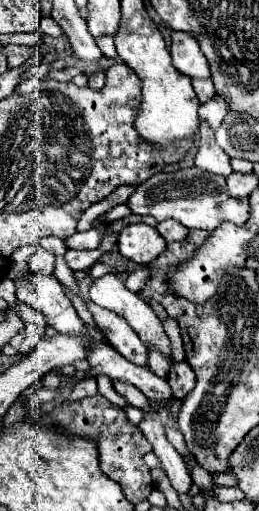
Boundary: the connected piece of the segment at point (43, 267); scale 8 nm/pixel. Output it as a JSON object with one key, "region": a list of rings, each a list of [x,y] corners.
{"region":[[[38,247],[36,253],[30,257],[30,269],[50,275],[54,271],[54,255],[44,247]]]}

